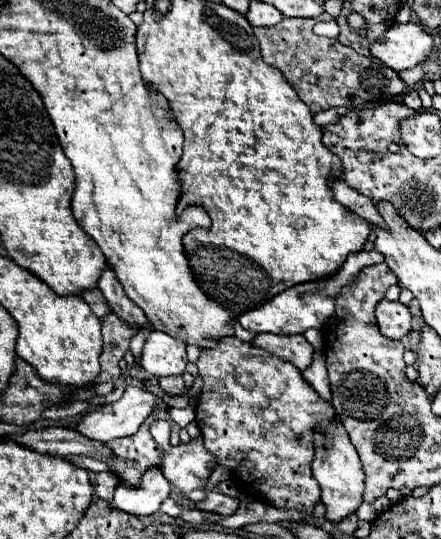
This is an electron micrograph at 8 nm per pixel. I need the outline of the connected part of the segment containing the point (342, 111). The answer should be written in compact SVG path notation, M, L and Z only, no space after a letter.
M329 108L329 110L317 112L315 114L315 122L319 126L325 126L325 124L331 124L331 122L337 122L339 116L345 116L345 114L347 114L347 108Z

